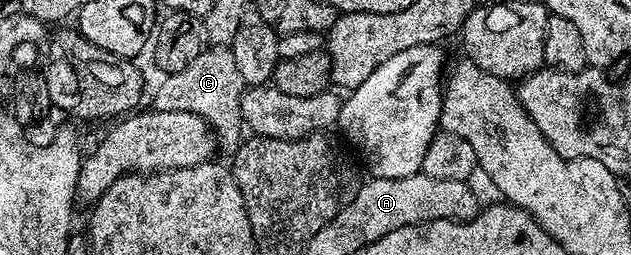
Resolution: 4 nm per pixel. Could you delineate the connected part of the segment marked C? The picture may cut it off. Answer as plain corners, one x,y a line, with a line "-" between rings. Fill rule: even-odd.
226,47
205,49
186,69
164,77
156,91
157,111
189,111
200,115
212,128
221,152
235,153
241,145
242,120
240,98
244,96
246,84
234,65
234,53

